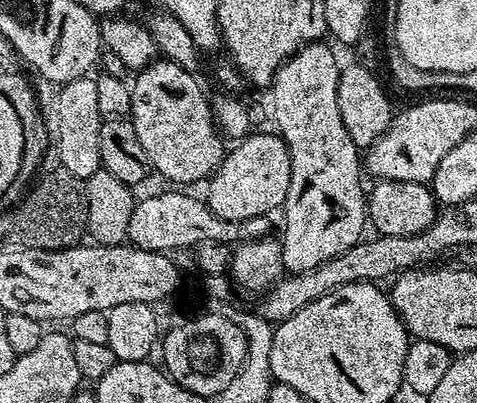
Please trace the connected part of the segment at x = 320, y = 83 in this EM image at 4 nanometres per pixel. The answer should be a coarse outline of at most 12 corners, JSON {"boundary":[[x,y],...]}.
{"boundary":[[306,43],[275,73],[291,157],[281,265],[362,242],[363,155],[339,114],[342,64]]}

